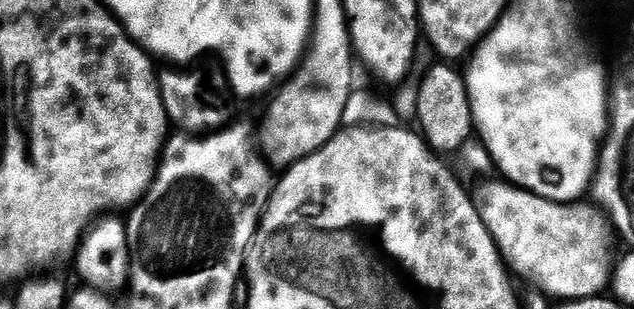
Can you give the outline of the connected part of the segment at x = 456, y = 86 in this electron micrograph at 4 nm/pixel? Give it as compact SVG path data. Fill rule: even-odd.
M436 62L432 69L420 80L415 119L420 120L419 131L428 142L428 147L437 153L459 153L474 136L472 107L468 97L465 77L455 72L455 67L444 62ZM448 67L448 68L447 68Z

